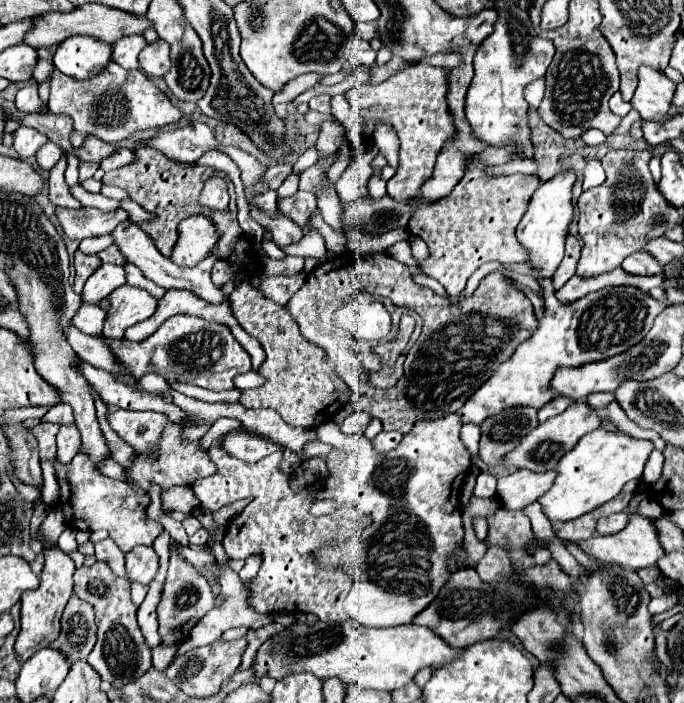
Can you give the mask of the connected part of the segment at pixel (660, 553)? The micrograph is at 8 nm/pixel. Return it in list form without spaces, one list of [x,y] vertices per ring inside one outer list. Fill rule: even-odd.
[[[638,492],[632,502],[628,504],[630,508],[630,520],[628,520],[628,526],[618,532],[618,534],[612,534],[612,536],[592,536],[592,540],[586,540],[586,542],[578,542],[582,546],[582,550],[586,550],[590,556],[594,556],[596,560],[600,562],[610,562],[610,564],[620,564],[620,566],[626,566],[626,568],[650,568],[650,566],[656,566],[656,562],[660,558],[664,558],[666,550],[662,548],[660,540],[658,540],[658,528],[656,528],[656,520],[652,518],[646,518],[642,514],[638,514],[638,506],[642,502],[644,494]]]

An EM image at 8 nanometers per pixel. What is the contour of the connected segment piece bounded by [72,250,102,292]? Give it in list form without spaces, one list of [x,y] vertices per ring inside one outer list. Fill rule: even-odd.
[[[80,250],[74,254],[74,268],[76,268],[76,278],[74,278],[74,290],[82,292],[82,286],[86,282],[86,278],[102,264],[102,260],[98,256],[88,256],[82,254]]]

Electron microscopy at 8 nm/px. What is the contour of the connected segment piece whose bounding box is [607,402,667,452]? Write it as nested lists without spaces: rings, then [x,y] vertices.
[[[612,402],[608,406],[607,416],[620,431],[626,432],[626,434],[630,434],[634,438],[651,440],[657,450],[660,452],[664,451],[667,444],[660,435],[654,430],[640,428],[636,423],[632,422],[618,402]]]

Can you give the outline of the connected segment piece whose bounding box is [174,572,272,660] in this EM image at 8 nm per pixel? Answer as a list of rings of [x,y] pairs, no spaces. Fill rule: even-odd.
[[[224,572],[224,576],[220,578],[220,592],[228,598],[226,600],[226,604],[224,606],[220,606],[220,608],[212,608],[196,626],[194,626],[194,630],[192,630],[192,634],[188,636],[188,640],[184,640],[182,644],[180,644],[180,648],[176,650],[176,654],[174,654],[174,660],[176,660],[176,656],[182,656],[182,654],[186,654],[188,650],[192,650],[192,648],[198,648],[198,646],[206,646],[206,644],[210,644],[210,642],[214,642],[214,640],[218,640],[220,636],[222,636],[222,632],[224,630],[228,630],[228,628],[232,628],[232,626],[246,626],[246,628],[260,628],[260,626],[266,626],[266,624],[270,624],[272,622],[272,616],[268,616],[268,614],[256,614],[256,612],[252,612],[250,608],[244,608],[244,588],[240,588],[240,584],[242,584],[242,580],[238,578],[238,574],[236,572]]]

